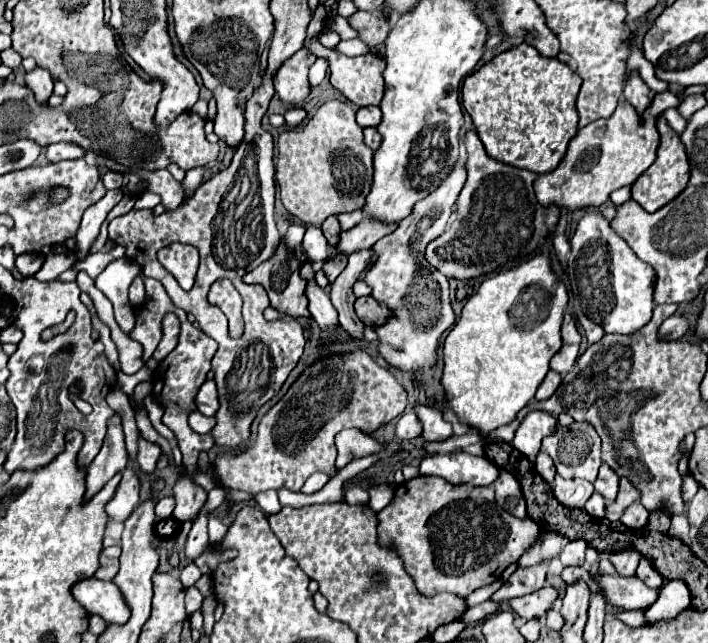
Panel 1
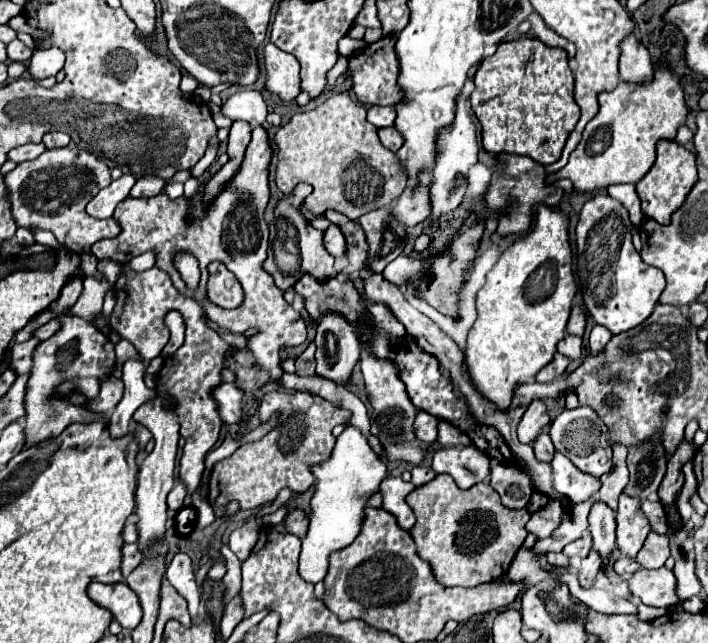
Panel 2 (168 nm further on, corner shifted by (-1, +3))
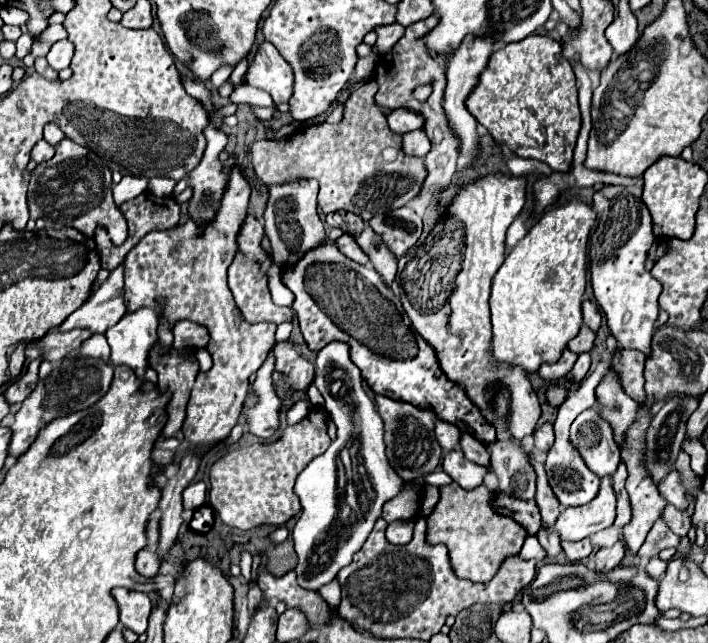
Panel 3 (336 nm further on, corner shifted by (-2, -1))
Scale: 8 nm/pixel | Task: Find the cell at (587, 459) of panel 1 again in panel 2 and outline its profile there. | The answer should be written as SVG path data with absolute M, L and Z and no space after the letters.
M579 406L573 410L565 410L559 414L551 426L551 440L555 444L555 450L565 454L577 468L591 476L603 476L611 470L611 448L607 442L607 426L605 422L597 416L597 412L591 406Z

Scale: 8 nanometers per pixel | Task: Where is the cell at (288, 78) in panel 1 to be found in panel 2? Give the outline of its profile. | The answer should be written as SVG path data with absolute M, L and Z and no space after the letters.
M275 44L265 46L265 90L277 94L281 100L291 102L301 92L299 88L299 62L293 54L279 50Z

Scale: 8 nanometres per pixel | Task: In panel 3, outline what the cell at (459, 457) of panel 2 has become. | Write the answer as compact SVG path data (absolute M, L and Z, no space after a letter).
M450 450L444 460L442 460L442 470L454 480L458 482L464 490L474 490L476 486L482 484L488 468L482 468L470 460L464 458L462 450Z

